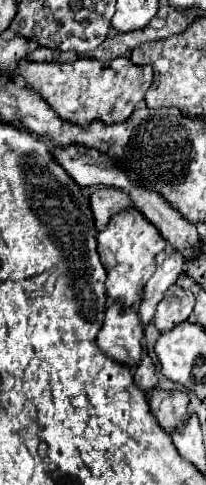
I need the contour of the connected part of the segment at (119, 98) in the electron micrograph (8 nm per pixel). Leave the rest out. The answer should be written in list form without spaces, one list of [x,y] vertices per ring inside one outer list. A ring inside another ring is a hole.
[[[39,46],[37,50],[27,54],[27,60],[17,64],[17,74],[25,78],[27,86],[35,90],[55,114],[71,124],[85,126],[93,120],[101,120],[105,124],[125,122],[135,110],[137,102],[143,100],[147,88],[153,82],[153,70],[149,66],[135,66],[127,58],[115,58],[117,70],[105,66],[103,62],[95,62],[89,58],[79,58],[75,52],[59,52]],[[39,62],[55,62],[55,64],[39,64]],[[57,62],[73,62],[73,64],[57,64]]]

